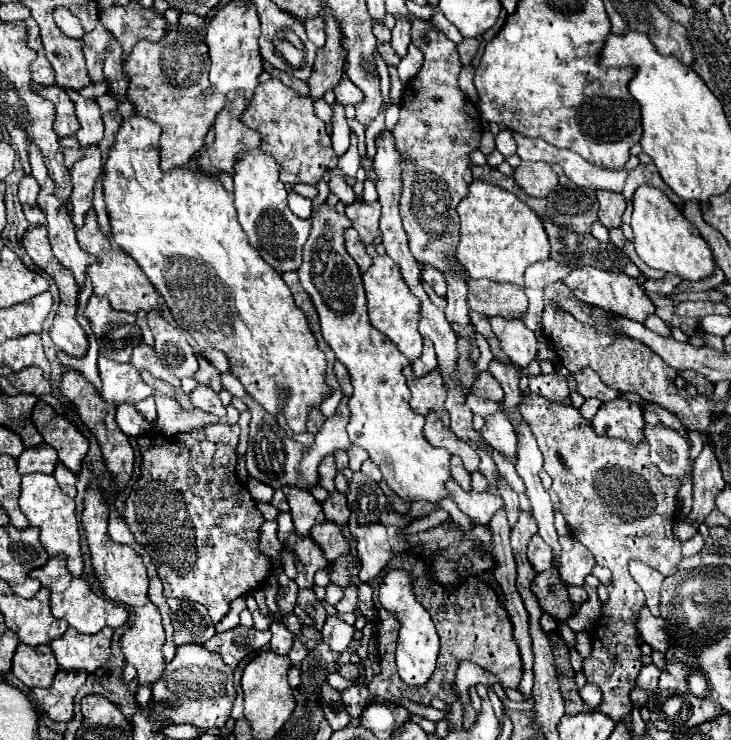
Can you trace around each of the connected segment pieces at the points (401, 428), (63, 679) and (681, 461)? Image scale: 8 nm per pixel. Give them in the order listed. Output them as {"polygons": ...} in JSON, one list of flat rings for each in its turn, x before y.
{"polygons":[[[323,204,317,216,313,216,311,236,305,244,303,264,299,266,297,276,317,308,325,342,335,352,337,360,345,364,351,376,353,394,349,398,349,440,369,454,373,464,381,470,387,486,401,496,401,500,425,500,437,506,443,498,451,498,445,488,451,478,451,454,425,440,425,418,415,414,409,406,411,392,403,376,403,368,409,366,409,360,369,322,361,272,355,260,345,252,343,232,349,226,351,220,345,214,337,214,331,206]],[[59,670,51,688,39,690,35,688,35,698,43,704,45,712,55,722,69,722,73,718,73,698,77,690,85,684,87,674,77,670]],[[663,424,645,430,645,438,651,444,651,462,665,474,685,480,691,470,689,464,689,444,687,440]]]}

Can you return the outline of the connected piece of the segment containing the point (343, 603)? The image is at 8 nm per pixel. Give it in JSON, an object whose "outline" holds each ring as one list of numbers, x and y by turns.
{"outline":[[349,584,343,588,343,598,335,604,339,614,347,614,347,612,355,612,357,610,357,586]]}

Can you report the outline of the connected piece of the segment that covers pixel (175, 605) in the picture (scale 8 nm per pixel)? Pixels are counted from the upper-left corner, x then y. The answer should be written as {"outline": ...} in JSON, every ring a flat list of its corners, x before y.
{"outline":[[167,600,171,608,171,624,173,624,173,642,181,644,205,644,215,634,215,624,209,620,207,608,191,602,191,600]]}

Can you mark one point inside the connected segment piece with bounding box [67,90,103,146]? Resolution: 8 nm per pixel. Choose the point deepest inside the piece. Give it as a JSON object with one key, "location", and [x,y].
{"location":[91,131]}

